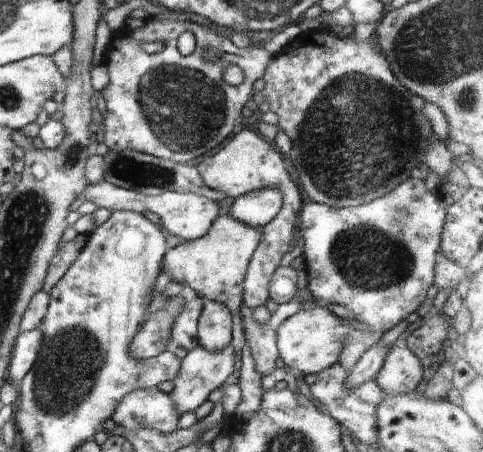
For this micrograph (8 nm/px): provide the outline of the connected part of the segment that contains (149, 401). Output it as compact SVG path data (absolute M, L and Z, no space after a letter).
M157 386L129 392L112 413L120 428L153 428L164 434L178 428L179 416L171 396L158 391Z

